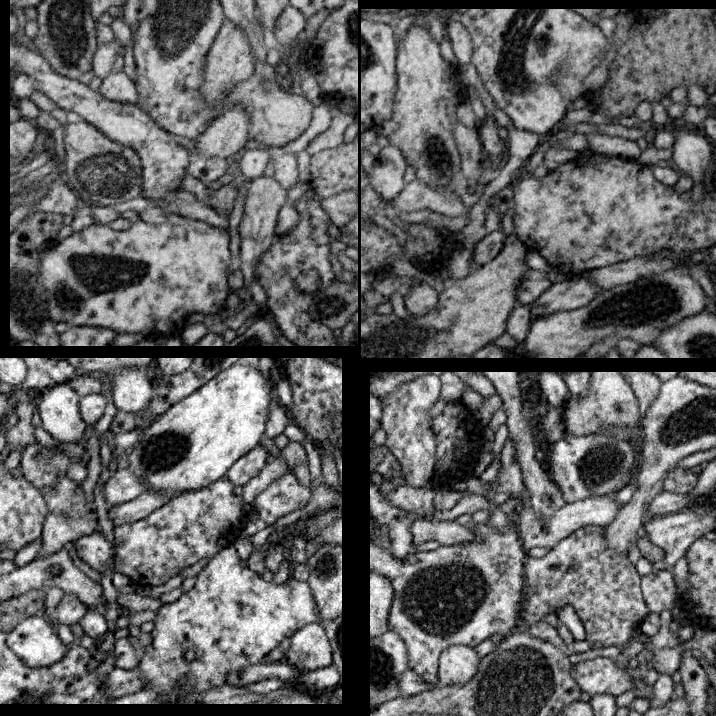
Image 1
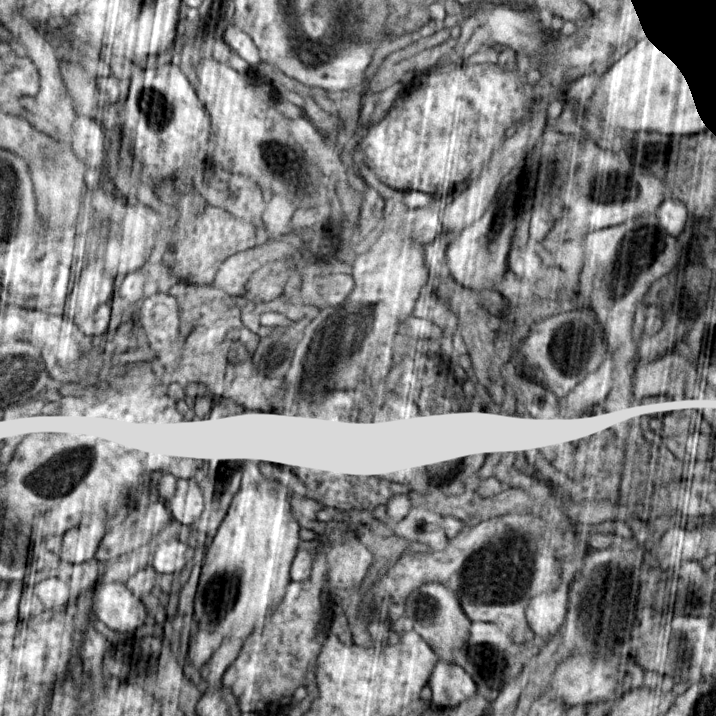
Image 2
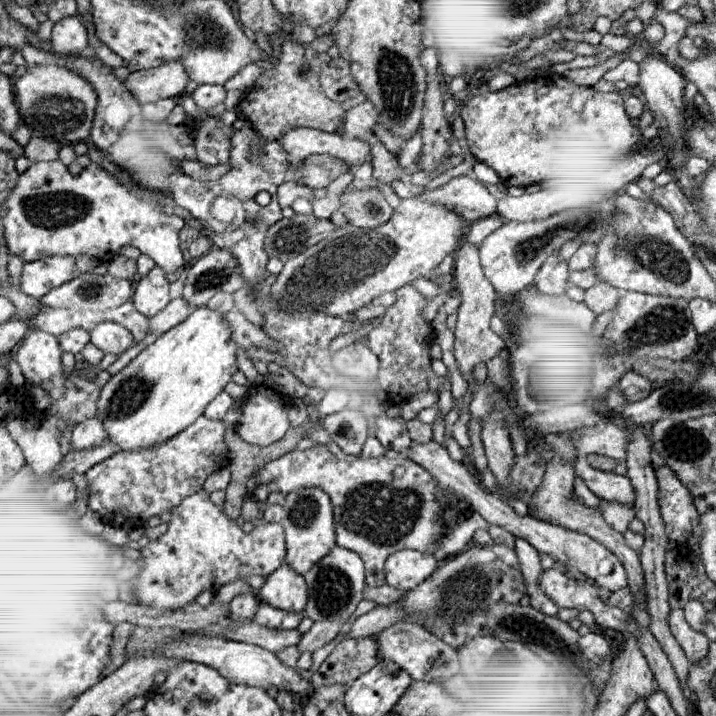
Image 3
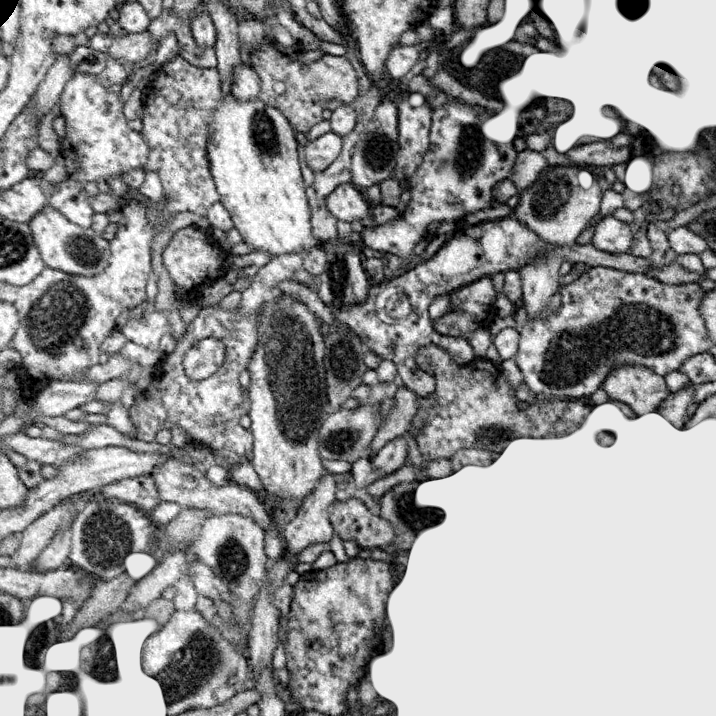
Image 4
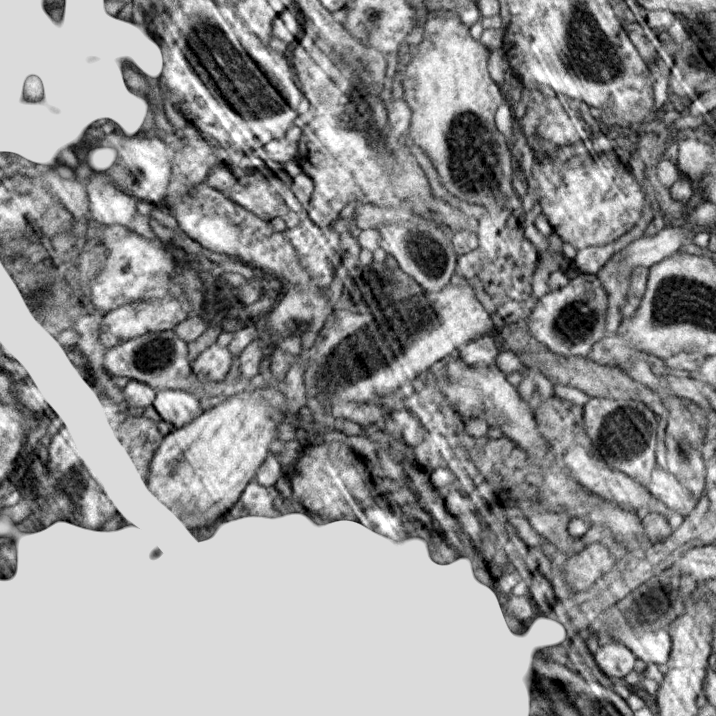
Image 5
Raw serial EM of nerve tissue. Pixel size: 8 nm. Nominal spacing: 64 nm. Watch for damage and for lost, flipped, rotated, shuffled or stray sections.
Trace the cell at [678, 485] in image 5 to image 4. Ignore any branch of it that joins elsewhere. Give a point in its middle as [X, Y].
[53, 558]

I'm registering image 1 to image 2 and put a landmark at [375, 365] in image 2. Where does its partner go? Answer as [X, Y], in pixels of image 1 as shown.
[420, 392]

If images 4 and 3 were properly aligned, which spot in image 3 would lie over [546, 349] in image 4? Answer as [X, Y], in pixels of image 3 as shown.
[201, 55]

